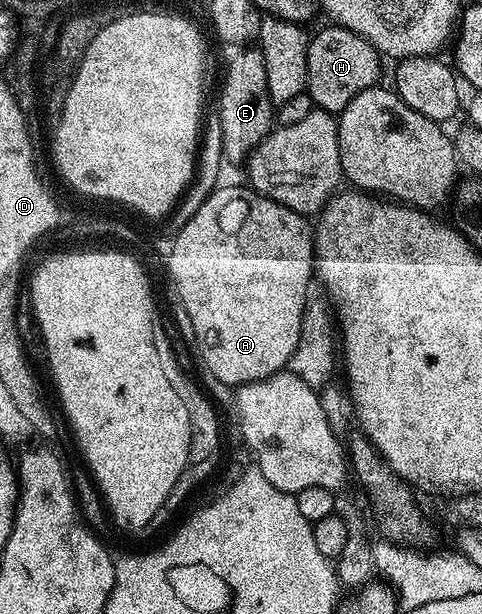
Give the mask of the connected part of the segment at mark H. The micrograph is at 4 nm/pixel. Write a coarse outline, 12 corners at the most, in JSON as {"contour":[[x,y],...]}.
{"contour":[[349,28],[308,42],[308,96],[338,114],[377,87],[381,53]]}

